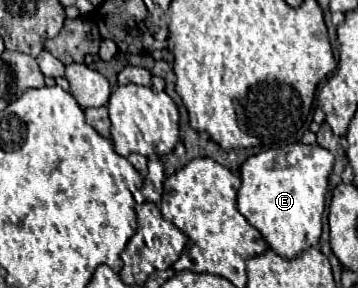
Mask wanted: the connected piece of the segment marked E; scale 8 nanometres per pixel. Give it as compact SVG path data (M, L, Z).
M300 142L254 154L242 164L238 210L282 258L296 258L318 244L332 166L334 156L328 150L318 144L306 146Z

